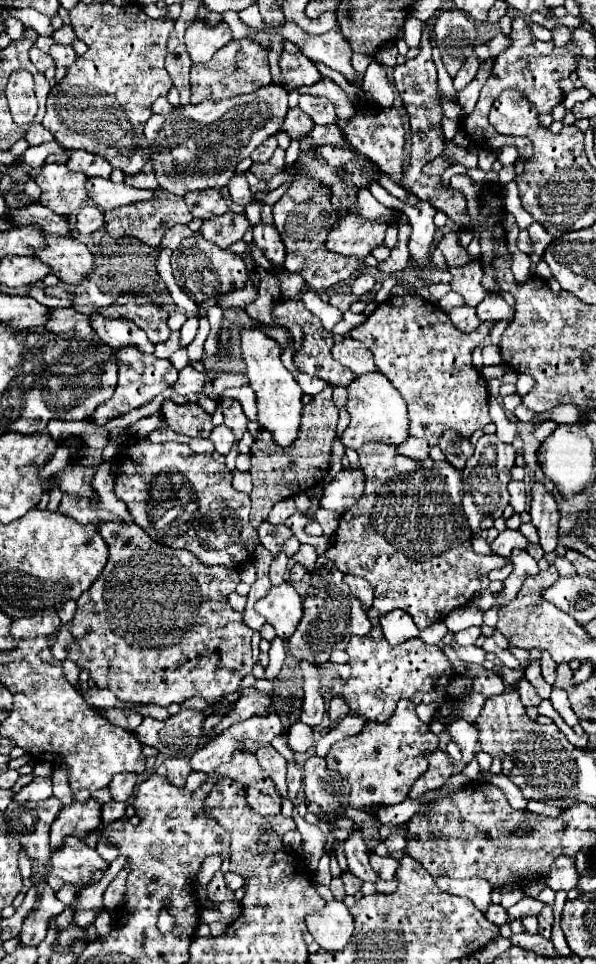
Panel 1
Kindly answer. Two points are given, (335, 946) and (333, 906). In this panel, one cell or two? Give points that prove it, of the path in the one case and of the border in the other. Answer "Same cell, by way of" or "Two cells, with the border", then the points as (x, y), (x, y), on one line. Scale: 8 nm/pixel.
Same cell, by way of (330, 926)

